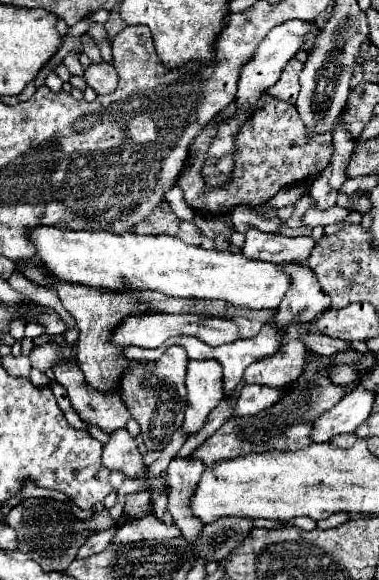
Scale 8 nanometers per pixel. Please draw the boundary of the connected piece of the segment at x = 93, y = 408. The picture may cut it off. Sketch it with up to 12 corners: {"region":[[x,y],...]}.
{"region":[[78,364],[54,368],[84,422],[106,434],[132,416],[120,396],[90,388]]}

